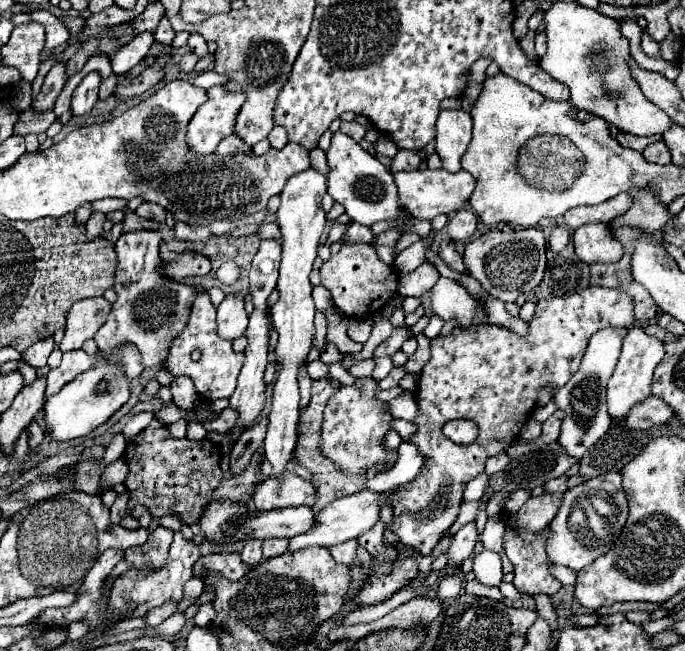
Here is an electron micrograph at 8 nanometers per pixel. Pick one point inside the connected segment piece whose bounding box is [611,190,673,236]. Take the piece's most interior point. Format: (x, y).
(646, 212)

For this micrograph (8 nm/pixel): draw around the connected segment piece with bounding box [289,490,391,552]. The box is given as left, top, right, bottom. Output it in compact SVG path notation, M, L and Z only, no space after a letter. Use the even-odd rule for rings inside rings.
M363 490L357 494L345 496L341 500L335 500L333 504L325 506L321 512L315 514L315 524L309 532L289 538L289 552L297 552L301 548L309 548L309 546L329 548L333 544L341 544L341 542L347 542L351 538L357 538L361 532L369 530L379 520L379 504L381 502L391 504L391 498L385 492L369 492L369 490Z

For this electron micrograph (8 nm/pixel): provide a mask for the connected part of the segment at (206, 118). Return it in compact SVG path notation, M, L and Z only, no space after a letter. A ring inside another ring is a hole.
M211 86L207 90L209 100L197 110L189 122L189 148L205 156L217 148L217 144L233 134L233 124L241 104L245 104L245 92L229 92L223 86Z

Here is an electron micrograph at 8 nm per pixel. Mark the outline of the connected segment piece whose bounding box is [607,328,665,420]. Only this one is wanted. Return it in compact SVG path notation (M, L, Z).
M631 328L623 340L623 348L621 348L621 356L617 362L617 368L613 372L613 376L609 378L607 384L607 408L609 408L609 416L613 420L623 420L631 406L639 404L641 400L651 396L651 380L653 380L653 370L655 366L663 360L665 356L665 348L661 344L661 340L647 336L641 328Z

